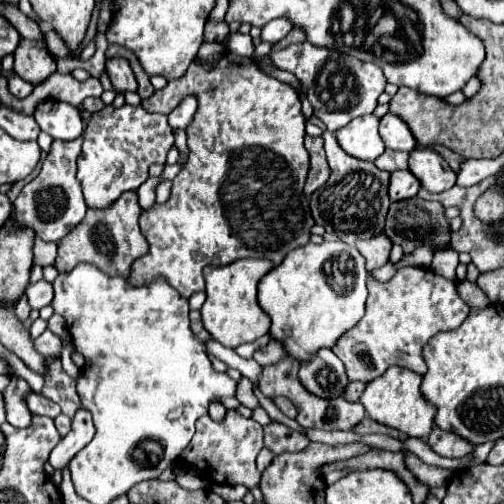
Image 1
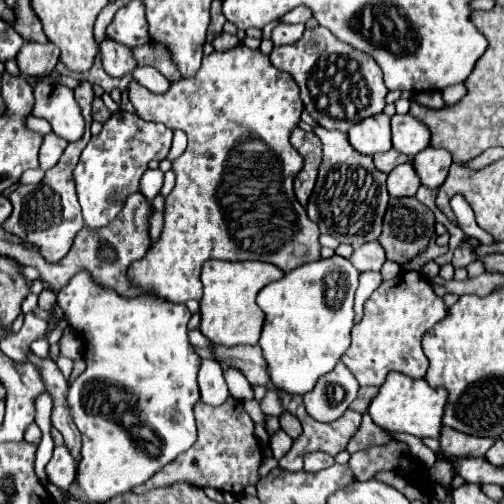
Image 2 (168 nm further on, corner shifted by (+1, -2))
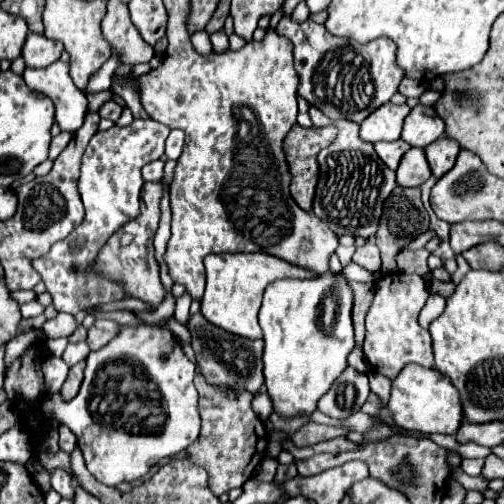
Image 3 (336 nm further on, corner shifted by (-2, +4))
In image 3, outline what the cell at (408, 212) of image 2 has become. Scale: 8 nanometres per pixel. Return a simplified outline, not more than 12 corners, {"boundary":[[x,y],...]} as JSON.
{"boundary":[[397,186],[377,230],[381,272],[429,230],[419,188]]}

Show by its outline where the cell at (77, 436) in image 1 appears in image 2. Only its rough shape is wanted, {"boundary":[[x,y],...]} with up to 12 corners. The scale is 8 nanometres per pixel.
{"boundary":[[66,446],[54,448],[46,464],[48,482],[68,490],[76,462]]}

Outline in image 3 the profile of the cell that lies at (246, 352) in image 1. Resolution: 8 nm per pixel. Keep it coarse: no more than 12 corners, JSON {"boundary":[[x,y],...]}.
{"boundary":[[187,293],[176,298],[174,318],[181,324],[189,319],[193,298]]}

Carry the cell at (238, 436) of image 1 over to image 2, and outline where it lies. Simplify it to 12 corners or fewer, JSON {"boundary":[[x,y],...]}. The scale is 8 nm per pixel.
{"boundary":[[244,404],[194,406],[198,440],[150,478],[240,494],[262,450]]}

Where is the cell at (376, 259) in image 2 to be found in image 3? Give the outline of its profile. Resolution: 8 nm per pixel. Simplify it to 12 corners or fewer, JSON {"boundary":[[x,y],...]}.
{"boundary":[[373,242],[355,250],[353,262],[381,270],[381,252]]}

